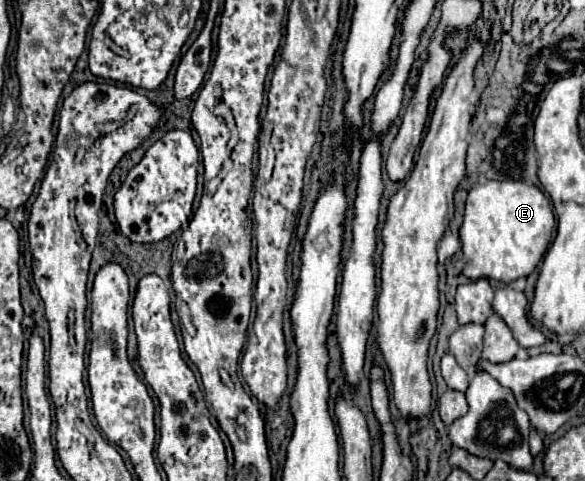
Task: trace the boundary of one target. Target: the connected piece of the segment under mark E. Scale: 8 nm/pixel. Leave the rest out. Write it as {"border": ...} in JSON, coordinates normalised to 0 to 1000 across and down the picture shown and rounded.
{"border":[[[853,374],[812,383],[802,395],[795,457],[785,478],[795,545],[791,570],[805,582],[843,578],[863,590],[884,578],[901,578],[925,545],[942,499],[945,470],[945,428],[918,387]]]}

